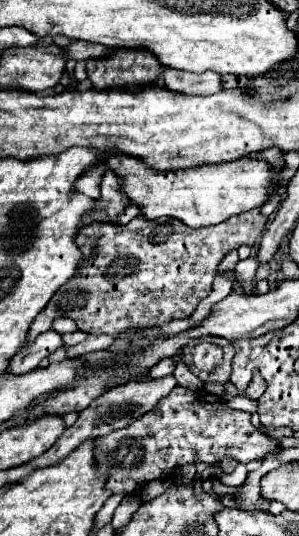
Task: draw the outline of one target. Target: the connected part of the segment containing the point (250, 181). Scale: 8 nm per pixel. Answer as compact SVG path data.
M112 154L112 158L106 158L98 166L86 170L76 180L74 190L86 194L92 200L100 200L100 182L108 170L112 170L120 178L120 188L124 188L124 196L130 200L130 204L140 208L140 214L146 220L158 220L162 216L170 216L182 220L190 228L220 224L236 214L258 208L276 190L276 184L270 184L272 168L264 160L242 158L234 162L202 164L186 170L182 168L182 170L160 172L146 166L140 158L124 154Z

